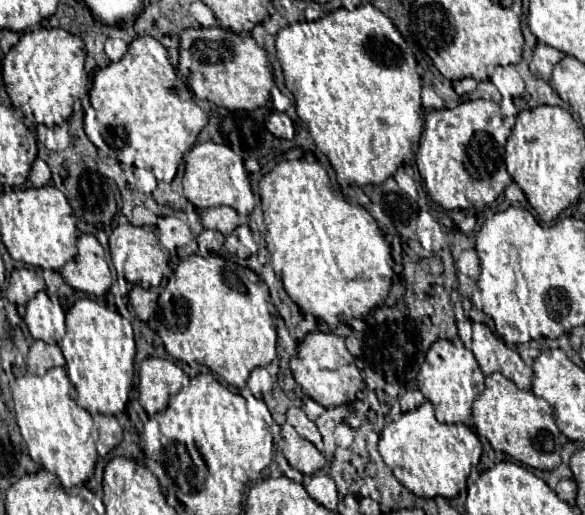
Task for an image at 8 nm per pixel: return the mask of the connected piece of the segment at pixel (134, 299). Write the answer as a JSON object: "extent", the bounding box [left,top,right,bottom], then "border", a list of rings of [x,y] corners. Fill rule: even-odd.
{"extent":[129,286,159,320],"border":[[[134,286],[129,292],[129,302],[140,320],[153,318],[158,309],[159,294],[156,290],[144,290],[142,286]]]}

